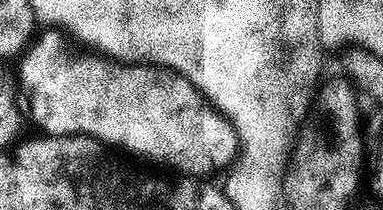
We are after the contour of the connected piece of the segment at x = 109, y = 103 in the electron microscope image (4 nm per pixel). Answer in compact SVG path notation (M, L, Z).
M48 28L43 31L45 34L35 39L24 50L20 62L20 82L24 85L24 94L28 97L28 110L32 113L32 118L41 126L45 135L50 134L84 134L87 138L94 138L97 142L105 147L117 146L120 150L125 150L128 154L137 154L140 158L145 158L148 162L153 162L156 166L165 166L168 170L176 170L177 175L187 176L190 178L207 179L208 174L216 174L227 171L232 163L236 161L238 153L238 143L236 133L231 122L216 109L215 106L209 104L204 95L194 88L194 84L187 82L180 74L173 74L172 71L163 69L159 66L149 66L147 64L125 64L115 61L107 56L101 56L96 52L84 52L88 54L75 54L68 47L69 39L65 37L59 29Z

